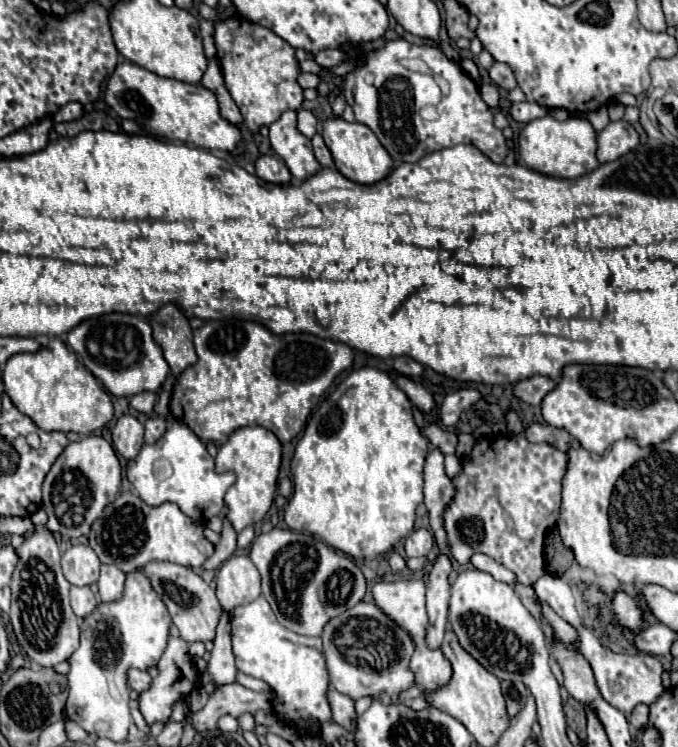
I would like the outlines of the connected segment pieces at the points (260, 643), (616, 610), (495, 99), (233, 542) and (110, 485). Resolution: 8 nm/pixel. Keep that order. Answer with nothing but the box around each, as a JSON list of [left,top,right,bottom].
[[231,596,331,728],[611,592,643,632],[481,82,499,108],[203,514,237,570],[43,436,121,538]]

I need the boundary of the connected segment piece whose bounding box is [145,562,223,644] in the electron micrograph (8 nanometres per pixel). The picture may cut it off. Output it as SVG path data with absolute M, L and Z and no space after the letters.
M163 562L147 564L145 572L149 572L153 588L157 588L157 594L165 600L165 606L173 616L173 624L179 628L179 634L187 644L215 640L215 628L219 616L223 614L223 608L215 596L215 590L197 572L179 564L163 564Z

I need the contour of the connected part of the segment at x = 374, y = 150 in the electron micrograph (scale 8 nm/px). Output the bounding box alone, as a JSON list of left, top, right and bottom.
[321,116,393,184]

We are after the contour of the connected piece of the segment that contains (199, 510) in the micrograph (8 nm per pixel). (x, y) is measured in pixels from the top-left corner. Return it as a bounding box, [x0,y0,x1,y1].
[127,422,235,522]

